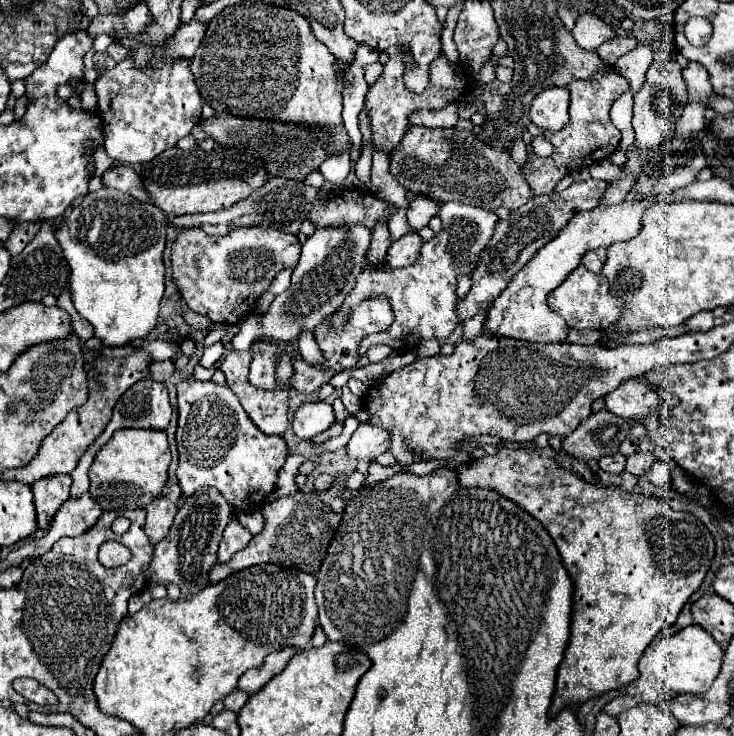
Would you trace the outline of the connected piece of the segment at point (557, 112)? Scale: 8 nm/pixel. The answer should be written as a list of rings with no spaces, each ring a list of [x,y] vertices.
[[[550,87],[538,93],[530,107],[530,119],[536,127],[544,131],[560,131],[570,121],[568,115],[568,89],[566,87]]]

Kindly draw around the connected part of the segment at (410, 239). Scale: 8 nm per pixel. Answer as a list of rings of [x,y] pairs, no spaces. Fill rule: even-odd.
[[[406,233],[402,239],[398,239],[390,249],[388,249],[388,255],[386,255],[386,261],[388,265],[394,269],[394,267],[408,267],[408,265],[414,265],[416,259],[418,259],[418,253],[420,253],[420,247],[422,247],[422,237],[418,233]]]

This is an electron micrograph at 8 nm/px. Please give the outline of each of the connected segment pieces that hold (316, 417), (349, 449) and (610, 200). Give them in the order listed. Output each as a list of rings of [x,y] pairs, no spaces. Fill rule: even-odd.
[[[312,401],[312,403],[304,403],[296,411],[292,427],[300,439],[314,439],[314,435],[320,435],[322,431],[326,431],[334,421],[336,421],[336,415],[330,403]]]
[[[360,425],[346,443],[346,457],[372,461],[388,449],[388,431],[372,425]]]
[[[630,177],[622,179],[622,181],[616,181],[616,183],[610,183],[608,191],[606,191],[606,197],[600,201],[602,205],[616,205],[618,201],[624,201],[624,197],[630,193],[634,181]]]

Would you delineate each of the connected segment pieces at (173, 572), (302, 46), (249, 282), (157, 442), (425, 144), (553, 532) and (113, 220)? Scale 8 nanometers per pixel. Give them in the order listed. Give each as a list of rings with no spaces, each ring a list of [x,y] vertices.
[[[206,487],[194,493],[194,497],[186,497],[178,507],[170,535],[158,545],[154,545],[154,555],[146,571],[148,581],[160,585],[176,583],[184,595],[192,595],[204,589],[208,585],[208,571],[218,561],[216,551],[222,533],[234,517],[234,509],[230,509],[230,503],[216,489]]]
[[[244,1],[222,9],[208,23],[190,69],[202,99],[216,113],[326,125],[334,129],[328,153],[336,153],[346,151],[350,137],[342,125],[342,81],[334,73],[334,61],[300,13]]]
[[[182,229],[172,247],[172,269],[174,281],[178,283],[182,297],[188,307],[200,315],[210,317],[214,323],[238,323],[244,313],[248,313],[256,299],[270,287],[274,275],[284,267],[294,267],[300,255],[300,243],[296,235],[282,233],[278,229],[232,229],[226,237],[210,237],[202,229]]]
[[[118,429],[98,451],[90,467],[90,493],[104,511],[142,509],[154,501],[168,481],[170,449],[166,431],[154,429]]]
[[[410,127],[398,149],[390,155],[390,173],[412,193],[428,195],[432,201],[464,201],[484,209],[518,209],[526,205],[534,193],[524,179],[520,165],[512,159],[512,151],[494,149],[462,129],[430,129]]]
[[[504,447],[498,449],[494,457],[486,455],[482,459],[474,459],[456,471],[462,487],[490,487],[542,521],[574,581],[570,641],[558,669],[556,693],[550,707],[552,715],[566,705],[578,707],[600,693],[638,679],[638,661],[644,649],[664,627],[676,621],[684,603],[702,585],[714,559],[714,537],[694,515],[676,513],[672,509],[668,509],[666,515],[666,507],[660,507],[660,499],[626,493],[622,489],[614,489],[614,485],[590,485],[572,471],[560,467],[556,463],[556,455],[558,453],[552,447]]]
[[[100,189],[86,193],[82,203],[56,227],[54,237],[58,237],[66,263],[70,265],[68,287],[72,291],[72,303],[94,327],[94,337],[98,337],[104,347],[122,347],[130,341],[146,339],[156,327],[160,299],[164,295],[162,251],[166,241],[166,215],[162,209],[150,201],[138,201],[114,189]]]

